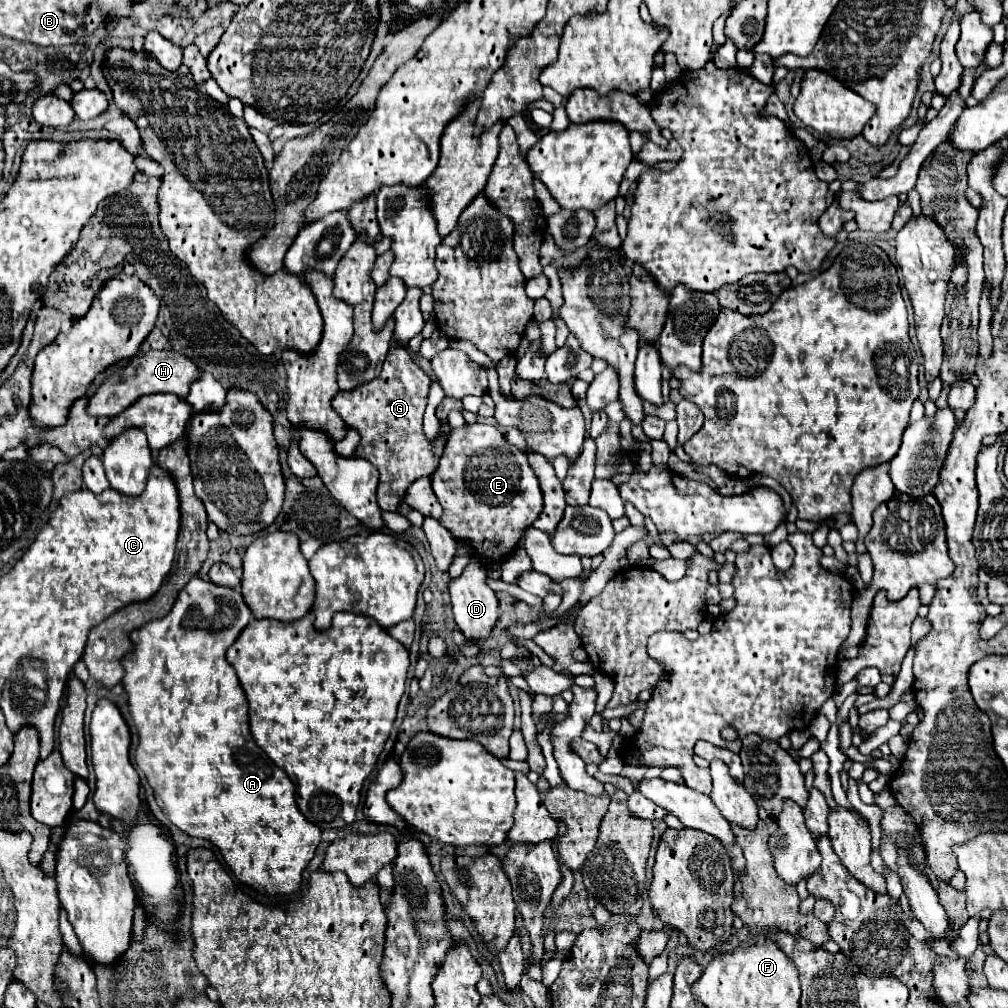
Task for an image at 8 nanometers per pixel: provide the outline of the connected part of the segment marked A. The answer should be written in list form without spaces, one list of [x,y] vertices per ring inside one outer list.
[[[193,577],[185,589],[179,593],[173,609],[169,611],[169,615],[165,615],[163,619],[153,619],[149,621],[143,629],[137,629],[135,633],[131,633],[131,639],[135,643],[135,651],[123,657],[123,669],[125,669],[125,677],[123,677],[123,687],[127,691],[129,697],[129,711],[131,717],[135,721],[135,727],[139,731],[139,747],[135,751],[135,761],[139,765],[139,769],[143,769],[149,785],[155,789],[155,799],[157,805],[161,807],[161,811],[165,813],[165,817],[177,825],[183,833],[191,835],[191,837],[199,837],[199,839],[207,839],[211,841],[215,847],[221,849],[221,855],[225,859],[225,863],[229,865],[229,869],[233,871],[233,875],[253,887],[259,893],[267,893],[267,895],[291,895],[301,887],[301,879],[303,879],[303,869],[307,867],[307,863],[313,859],[315,849],[321,841],[321,831],[317,825],[309,823],[297,809],[295,803],[295,787],[293,781],[283,773],[283,769],[279,769],[265,753],[263,749],[253,741],[251,731],[249,731],[249,705],[245,699],[245,693],[237,681],[235,669],[227,663],[225,659],[225,651],[235,643],[235,639],[239,637],[239,633],[247,627],[247,623],[251,621],[251,611],[245,605],[243,597],[239,591],[229,589],[229,587],[221,587],[215,583],[207,583],[201,577]]]

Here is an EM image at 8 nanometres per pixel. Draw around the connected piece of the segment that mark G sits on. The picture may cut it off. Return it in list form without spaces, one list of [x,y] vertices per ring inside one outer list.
[[[395,347],[389,351],[375,381],[351,393],[337,393],[333,399],[335,413],[339,413],[345,425],[355,429],[361,437],[353,457],[369,461],[379,471],[379,507],[383,511],[397,511],[407,487],[419,477],[429,477],[439,465],[439,457],[433,451],[433,439],[423,431],[427,391],[427,373],[411,359],[407,349]]]

